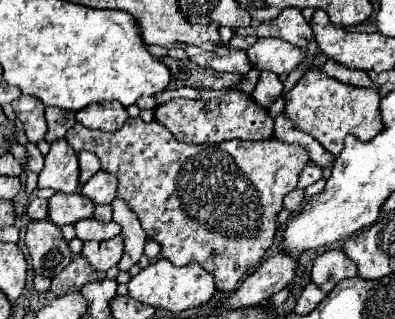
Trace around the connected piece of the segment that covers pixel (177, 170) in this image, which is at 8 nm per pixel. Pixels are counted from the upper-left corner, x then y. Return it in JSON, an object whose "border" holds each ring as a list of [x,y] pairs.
{"border":[[[129,118],[117,132],[89,130],[75,124],[65,136],[67,144],[75,152],[91,150],[101,160],[101,170],[117,176],[117,196],[129,204],[137,214],[149,240],[161,246],[161,256],[171,260],[175,266],[187,266],[197,262],[209,274],[213,274],[217,290],[231,292],[237,288],[243,274],[255,266],[265,250],[271,246],[277,230],[277,212],[283,208],[283,196],[295,190],[297,176],[311,158],[299,144],[283,144],[279,140],[227,140],[223,144],[195,146],[177,142],[175,136],[157,120],[143,122],[141,118]]]}

